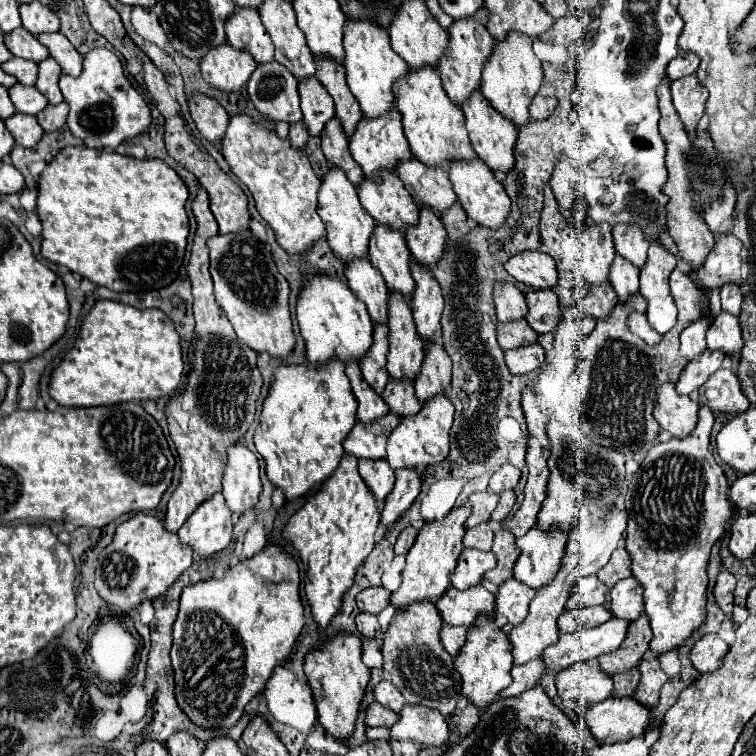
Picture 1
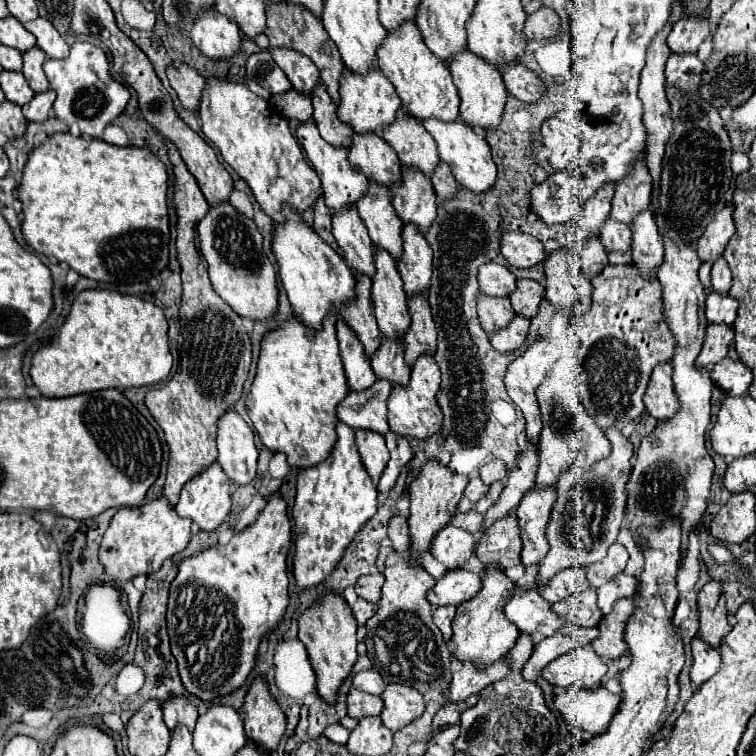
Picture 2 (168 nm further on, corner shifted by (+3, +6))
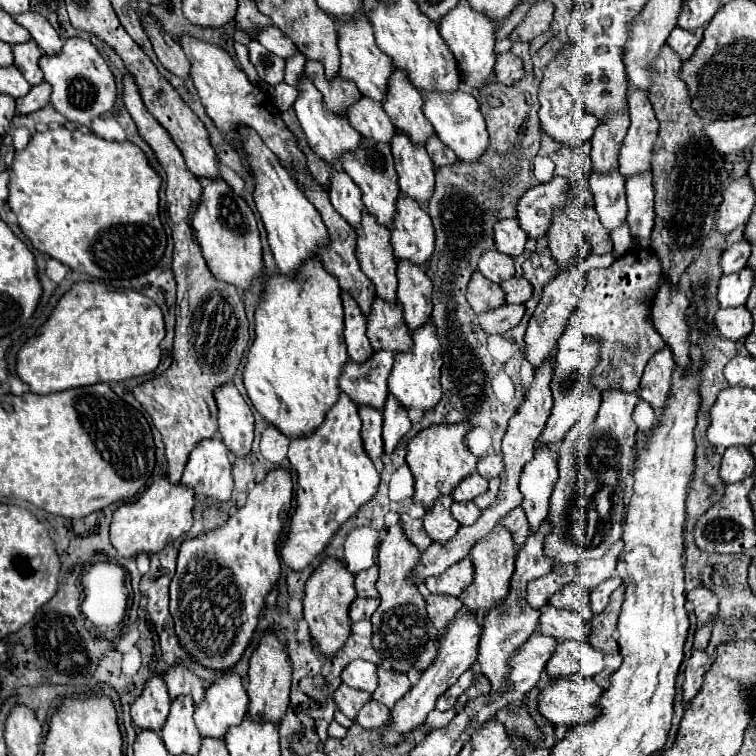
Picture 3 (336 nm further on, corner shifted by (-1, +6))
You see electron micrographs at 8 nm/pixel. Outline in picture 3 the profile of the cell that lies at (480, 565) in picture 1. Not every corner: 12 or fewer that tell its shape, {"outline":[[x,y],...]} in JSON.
{"outline":[[450,496],[438,498],[422,518],[434,542],[456,536],[460,524],[450,514]]}

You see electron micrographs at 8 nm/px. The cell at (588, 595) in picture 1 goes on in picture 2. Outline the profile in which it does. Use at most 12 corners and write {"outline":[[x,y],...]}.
{"outline":[[586,568],[558,572],[538,594],[554,604],[588,590]]}

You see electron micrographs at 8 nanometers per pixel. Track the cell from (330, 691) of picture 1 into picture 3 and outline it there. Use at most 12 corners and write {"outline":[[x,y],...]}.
{"outline":[[326,558],[306,582],[304,620],[320,654],[344,648],[354,576]]}

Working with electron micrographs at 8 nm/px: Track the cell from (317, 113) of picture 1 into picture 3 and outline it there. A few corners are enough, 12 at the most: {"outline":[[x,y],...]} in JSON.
{"outline":[[274,26],[264,28],[258,42],[288,60],[298,54],[294,42]]}

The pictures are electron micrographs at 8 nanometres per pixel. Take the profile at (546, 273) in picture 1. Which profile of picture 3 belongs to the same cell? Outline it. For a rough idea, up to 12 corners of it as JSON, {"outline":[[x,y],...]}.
{"outline":[[518,220],[494,224],[496,250],[508,256],[524,254],[528,236]]}

